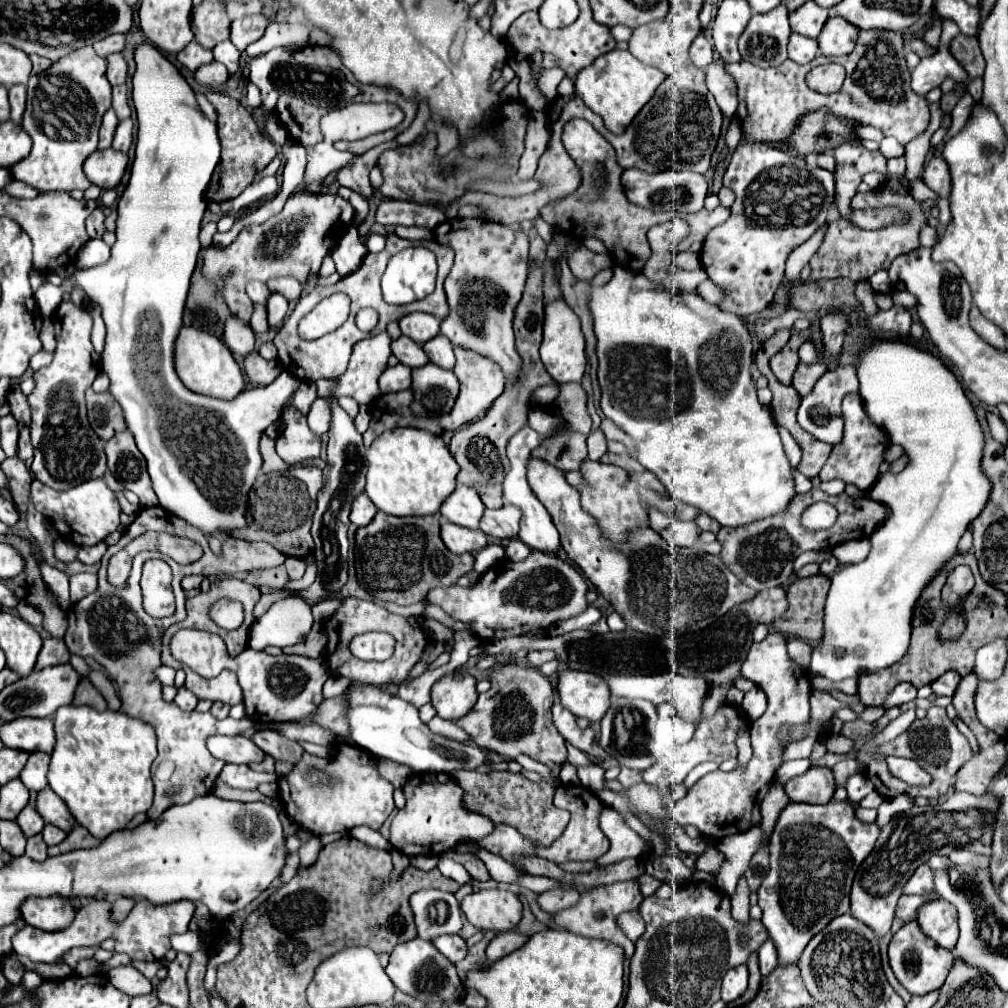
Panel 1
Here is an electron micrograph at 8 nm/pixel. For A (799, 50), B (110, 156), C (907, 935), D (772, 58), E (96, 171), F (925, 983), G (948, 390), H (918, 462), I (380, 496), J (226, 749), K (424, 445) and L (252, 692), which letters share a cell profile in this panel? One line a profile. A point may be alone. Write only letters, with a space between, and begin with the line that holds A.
A
B E
C F
D
G H
I K
J
L

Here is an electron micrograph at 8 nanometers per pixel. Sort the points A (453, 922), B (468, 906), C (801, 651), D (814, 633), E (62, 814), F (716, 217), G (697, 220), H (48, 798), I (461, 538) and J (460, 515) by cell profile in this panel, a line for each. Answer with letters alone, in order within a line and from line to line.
A
B
C
D
E H
F G
I
J

